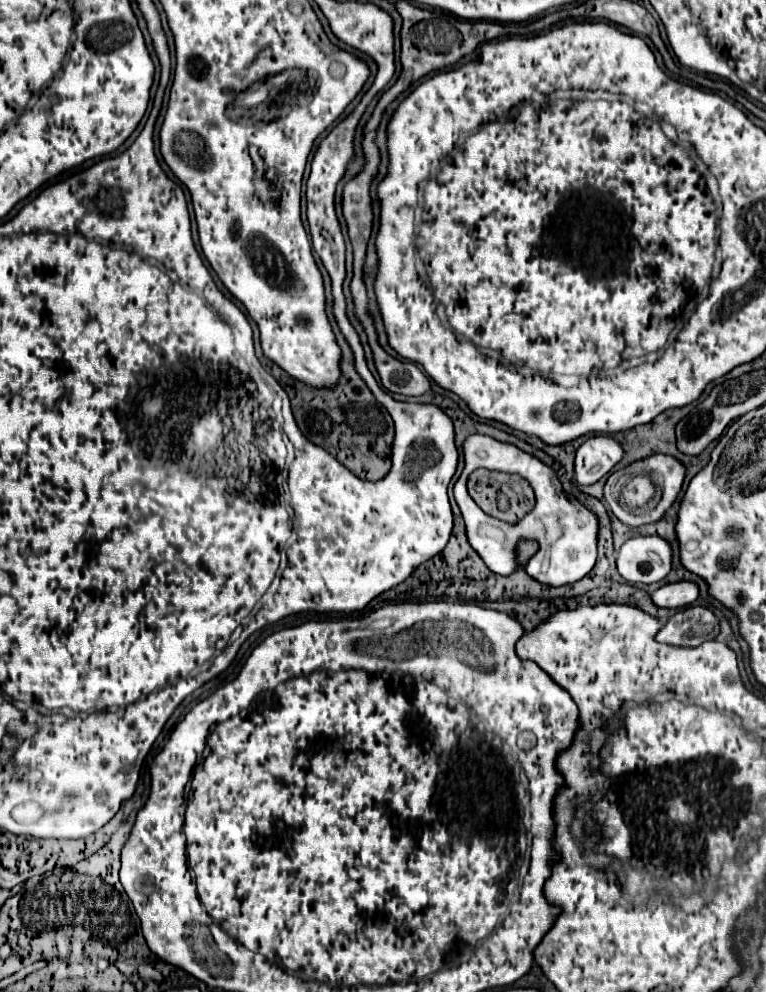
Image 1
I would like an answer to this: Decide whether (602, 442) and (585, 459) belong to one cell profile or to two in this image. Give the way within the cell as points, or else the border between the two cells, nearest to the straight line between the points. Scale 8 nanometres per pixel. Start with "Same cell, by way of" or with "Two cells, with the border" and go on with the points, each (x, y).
Same cell, by way of (596, 453)

